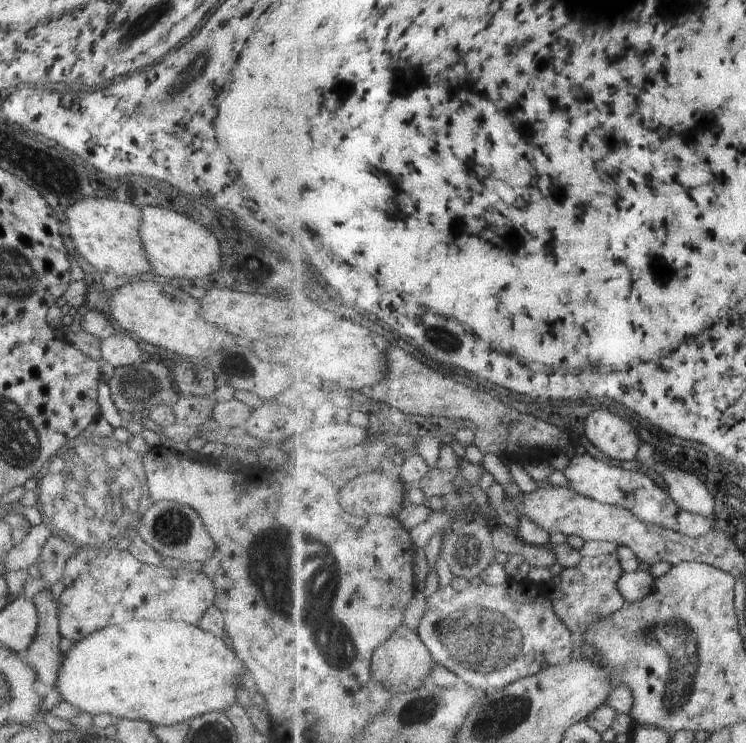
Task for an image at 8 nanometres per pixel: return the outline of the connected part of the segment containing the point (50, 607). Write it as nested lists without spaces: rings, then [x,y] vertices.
[[[50,589],[36,593],[32,602],[37,612],[38,628],[34,634],[34,642],[26,651],[27,663],[34,666],[43,684],[53,686],[58,668],[62,666],[62,652],[58,648],[61,639],[58,634],[59,604],[54,602]]]

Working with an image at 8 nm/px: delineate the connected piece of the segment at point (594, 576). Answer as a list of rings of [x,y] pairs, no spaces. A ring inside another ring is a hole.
[[[609,550],[604,555],[586,556],[578,566],[565,568],[550,582],[550,594],[558,616],[566,622],[578,640],[586,636],[594,622],[612,620],[628,604],[620,592],[619,582],[622,576],[624,568],[620,554]]]

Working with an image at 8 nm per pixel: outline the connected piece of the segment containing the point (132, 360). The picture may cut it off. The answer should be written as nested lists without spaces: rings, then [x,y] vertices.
[[[116,332],[101,342],[100,352],[102,361],[114,367],[140,366],[146,359],[134,339]]]

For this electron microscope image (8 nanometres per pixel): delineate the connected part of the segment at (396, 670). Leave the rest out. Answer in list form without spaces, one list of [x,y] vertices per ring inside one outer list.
[[[402,624],[396,630],[396,634],[376,650],[372,656],[370,670],[372,678],[376,682],[384,684],[392,692],[402,693],[414,692],[414,690],[422,688],[426,684],[426,680],[431,677],[430,674],[434,672],[434,666],[436,666],[434,654],[430,652],[430,648],[422,640],[421,634],[406,624]]]

